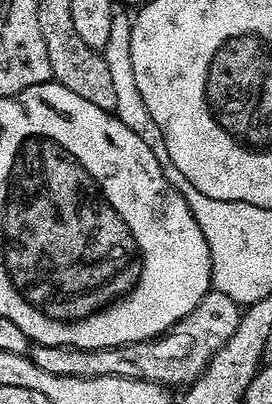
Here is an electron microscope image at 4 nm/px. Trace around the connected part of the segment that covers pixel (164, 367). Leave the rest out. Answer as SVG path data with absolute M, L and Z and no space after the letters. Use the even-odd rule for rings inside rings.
M212 290L205 294L205 298L201 298L201 302L192 312L178 320L170 332L154 336L152 340L97 350L65 346L50 348L44 344L31 344L29 355L33 363L41 366L41 370L45 370L45 374L69 374L81 378L128 376L164 386L176 386L175 384L190 386L206 371L217 352L233 338L240 315L241 305L233 302L229 294Z

